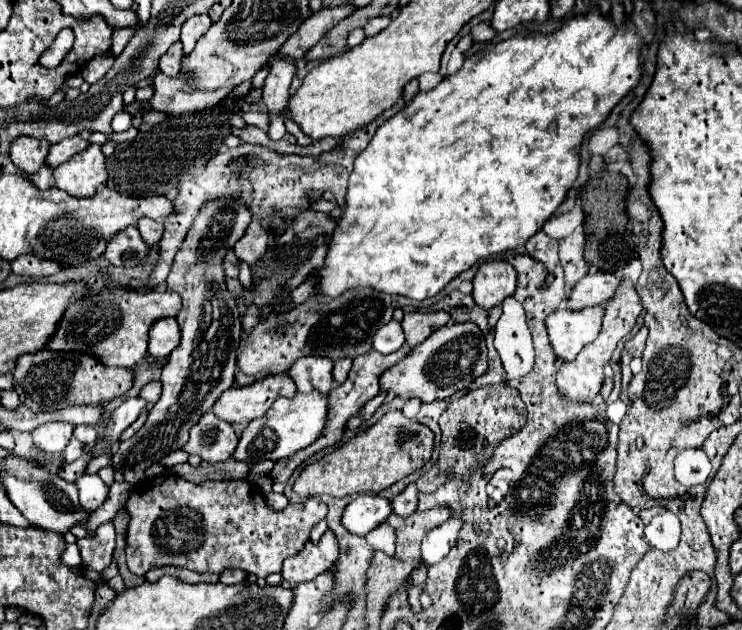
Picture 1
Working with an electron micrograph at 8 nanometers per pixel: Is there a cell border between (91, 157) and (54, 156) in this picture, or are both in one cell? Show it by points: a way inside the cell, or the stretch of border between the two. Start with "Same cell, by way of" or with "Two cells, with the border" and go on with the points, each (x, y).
Two cells, with the border (53, 169), (72, 158), (72, 156), (86, 150), (91, 144)

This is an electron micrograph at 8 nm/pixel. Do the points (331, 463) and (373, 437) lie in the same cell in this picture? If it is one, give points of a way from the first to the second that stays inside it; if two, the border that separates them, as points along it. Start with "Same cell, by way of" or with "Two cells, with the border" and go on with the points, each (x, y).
Same cell, by way of (352, 444)

